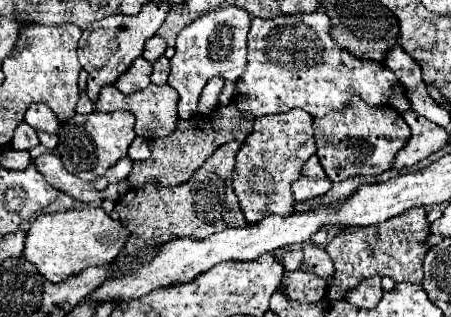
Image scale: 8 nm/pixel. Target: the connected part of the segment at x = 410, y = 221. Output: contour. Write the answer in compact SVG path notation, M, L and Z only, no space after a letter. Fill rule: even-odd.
M407 210L399 216L393 216L391 220L385 220L377 226L361 226L361 228L341 228L337 236L325 246L325 252L335 264L335 278L331 280L333 286L329 286L329 300L341 300L343 292L349 288L355 288L363 278L369 276L389 276L395 282L423 282L423 268L421 262L427 254L425 238L429 222L425 218L425 212L421 210Z

